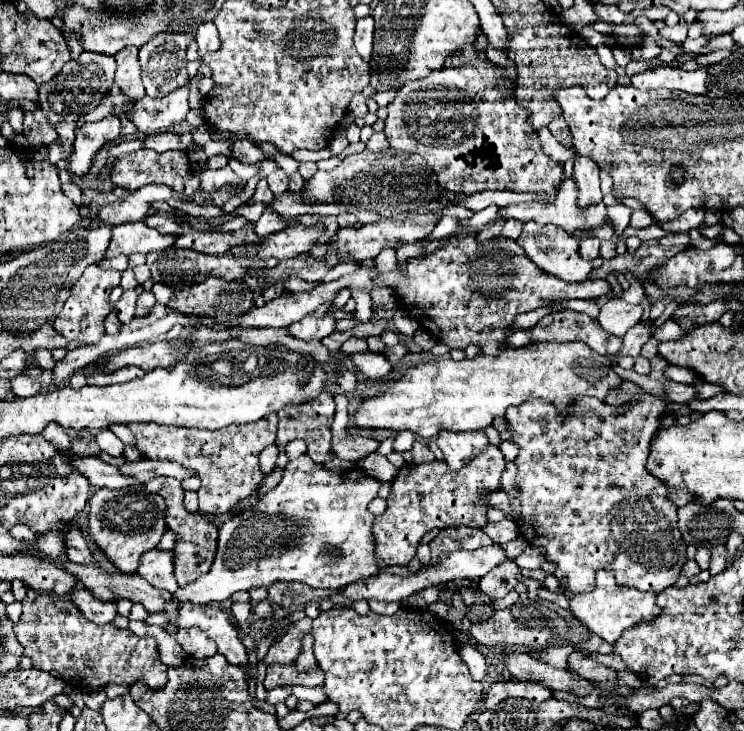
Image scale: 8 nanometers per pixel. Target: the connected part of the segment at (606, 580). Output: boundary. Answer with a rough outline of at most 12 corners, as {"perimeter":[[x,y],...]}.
{"perimeter":[[598,571],[596,589],[570,599],[592,633],[616,643],[660,611],[656,593]]}

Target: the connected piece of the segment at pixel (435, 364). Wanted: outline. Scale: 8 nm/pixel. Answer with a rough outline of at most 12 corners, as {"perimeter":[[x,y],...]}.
{"perimeter":[[586,343],[414,365],[358,429],[478,431],[528,399],[560,411],[622,383]]}

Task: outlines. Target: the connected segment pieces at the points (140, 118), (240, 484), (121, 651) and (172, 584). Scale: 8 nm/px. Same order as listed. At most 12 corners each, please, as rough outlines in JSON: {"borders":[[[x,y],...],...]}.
{"borders":[[[188,87],[166,97],[130,99],[128,119],[142,135],[186,119]],[[278,417],[220,431],[130,423],[138,451],[196,469],[204,515],[258,489]],[[70,599],[24,601],[34,667],[78,689],[168,683],[154,637],[94,625]],[[146,551],[138,575],[174,593],[172,551]]]}

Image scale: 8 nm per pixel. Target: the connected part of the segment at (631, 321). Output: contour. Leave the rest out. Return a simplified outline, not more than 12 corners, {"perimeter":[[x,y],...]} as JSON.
{"perimeter":[[612,299],[600,309],[600,327],[616,337],[640,323],[642,307]]}

